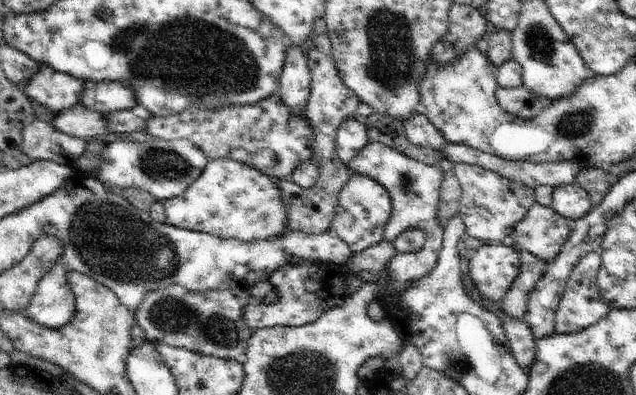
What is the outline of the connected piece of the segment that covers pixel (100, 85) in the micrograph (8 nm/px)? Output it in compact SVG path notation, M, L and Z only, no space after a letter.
M85 81L84 93L80 98L84 107L103 113L104 115L112 112L131 110L138 105L136 93L132 85L124 85L120 81Z

